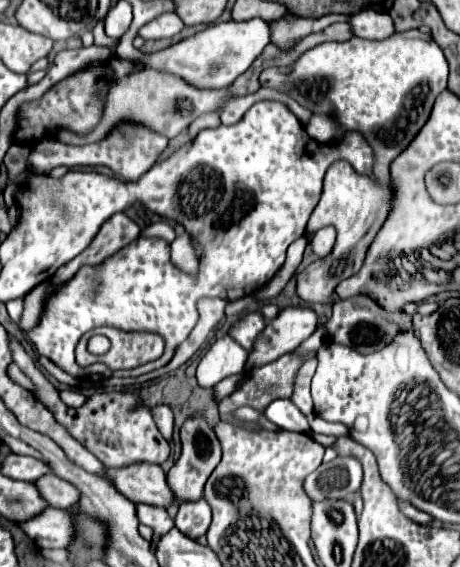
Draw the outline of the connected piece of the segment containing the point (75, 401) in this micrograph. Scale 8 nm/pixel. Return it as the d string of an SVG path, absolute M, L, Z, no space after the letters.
M76 389L60 391L60 399L62 399L68 407L82 407L82 405L86 403L86 395L82 395L82 393L76 391Z

